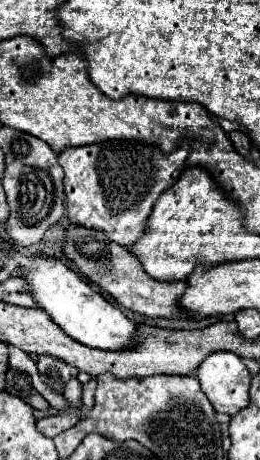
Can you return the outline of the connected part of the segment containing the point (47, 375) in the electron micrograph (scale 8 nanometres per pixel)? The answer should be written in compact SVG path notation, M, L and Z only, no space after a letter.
M38 355L36 359L36 367L40 371L40 377L42 381L48 385L48 387L54 387L56 391L62 393L62 387L68 379L76 377L78 375L78 369L74 369L72 365L68 365L66 361L54 357L54 355Z

